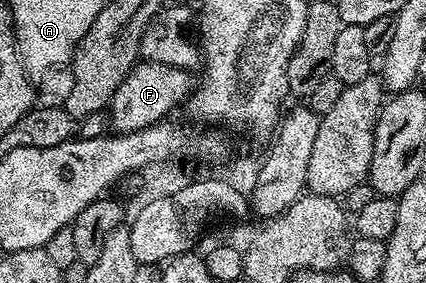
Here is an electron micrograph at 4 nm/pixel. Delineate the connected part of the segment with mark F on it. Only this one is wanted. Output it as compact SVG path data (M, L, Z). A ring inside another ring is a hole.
M140 59L125 74L125 82L117 86L109 105L111 128L116 133L136 132L148 128L150 124L166 121L175 107L186 105L192 91L192 73L185 68L165 66L161 62L149 62Z

